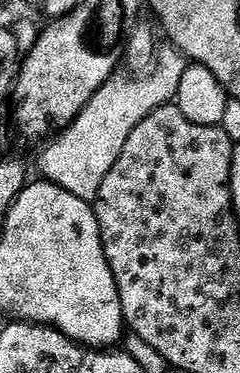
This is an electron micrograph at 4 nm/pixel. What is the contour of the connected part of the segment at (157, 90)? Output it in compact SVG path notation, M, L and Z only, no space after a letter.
M167 50L157 54L151 70L132 77L136 79L109 79L105 87L94 93L80 116L55 136L52 142L56 143L47 144L49 147L40 159L43 178L47 182L56 183L66 189L66 193L74 193L74 197L95 200L102 181L106 181L106 173L114 169L114 161L118 161L130 133L134 133L134 129L145 117L154 113L154 109L169 106L175 100L172 98L181 94L180 82L186 60L179 51Z

